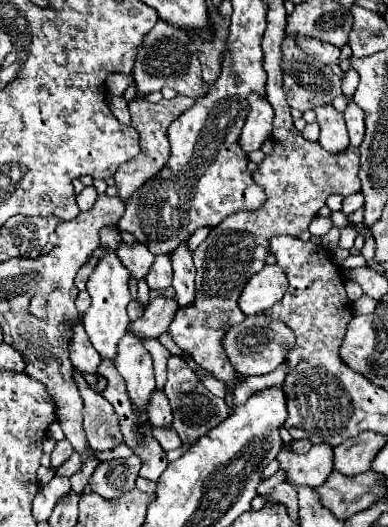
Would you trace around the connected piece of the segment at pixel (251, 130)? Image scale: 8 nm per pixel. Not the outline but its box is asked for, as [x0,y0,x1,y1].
[238,93,272,153]

